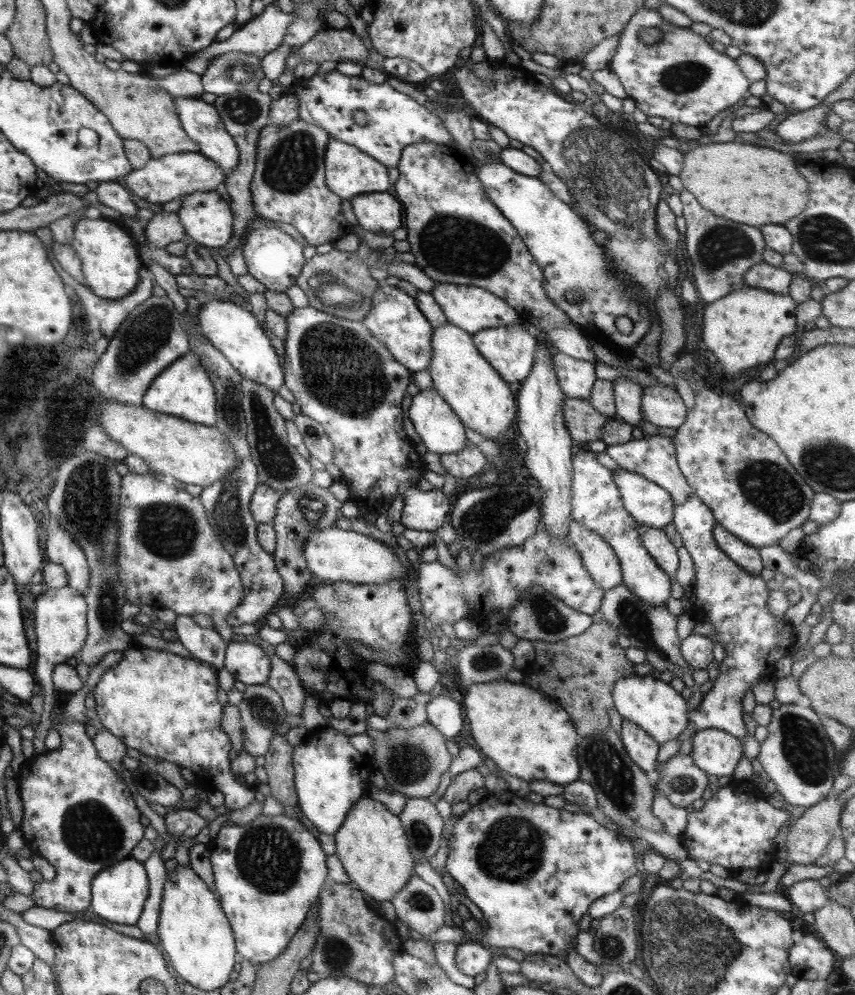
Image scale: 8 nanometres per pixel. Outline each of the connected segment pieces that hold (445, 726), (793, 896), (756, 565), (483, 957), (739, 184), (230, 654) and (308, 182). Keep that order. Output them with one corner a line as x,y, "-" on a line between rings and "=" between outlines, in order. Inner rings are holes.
442,694
431,696
426,705
427,722
440,731
446,739
460,734
465,717
462,716
460,703
=
814,879
794,883
788,887
788,896
791,904
796,904
806,917
820,910
828,899
826,888
=
720,524
714,526
712,530
714,541
718,547
730,558
737,566
748,571
753,575
760,575
764,568
762,558
758,549
746,545
736,536
729,534
=
464,941
458,945
455,967
462,974
474,978
477,974
487,972
490,962
492,962
490,951
478,942
=
728,142
728,144
706,144
692,149
684,155
683,169
678,175
684,189
692,193
704,210
710,210
716,216
724,216
734,222
748,226
765,224
785,225
790,218
800,214
808,202
808,184
804,176
796,170
794,158
764,146
752,146
748,142
=
231,641
227,646
226,670
246,685
264,685
271,674
270,657
254,643
=
299,119
288,126
264,126
256,143
257,161
251,183
254,210
258,217
292,224
304,236
307,244
316,247
320,244
334,244
342,236
354,232
354,226
346,221
342,213
342,199
326,185
325,150
329,140
329,134
325,130

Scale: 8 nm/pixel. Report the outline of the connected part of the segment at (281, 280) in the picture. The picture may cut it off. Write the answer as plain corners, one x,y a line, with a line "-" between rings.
274,225
257,226
245,241
244,256
249,273
271,291
285,293
297,284
305,259
303,245

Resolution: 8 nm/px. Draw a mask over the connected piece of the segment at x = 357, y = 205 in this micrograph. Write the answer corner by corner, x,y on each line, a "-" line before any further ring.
387,192
359,194
351,200
351,204
358,220
358,225
370,230
370,232
384,230
384,232
392,233
394,230
398,230
400,226
404,226
403,206
396,196

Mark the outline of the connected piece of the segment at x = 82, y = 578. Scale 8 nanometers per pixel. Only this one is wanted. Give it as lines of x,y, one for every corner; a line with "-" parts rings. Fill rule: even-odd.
54,523
48,530
46,540
46,554
50,563
62,566
68,576
67,586
84,596
91,576
82,548
72,540
68,531

